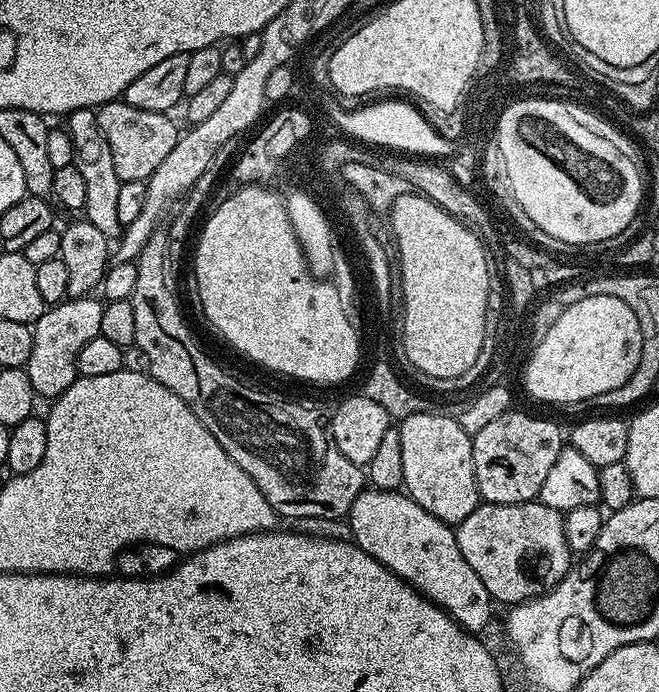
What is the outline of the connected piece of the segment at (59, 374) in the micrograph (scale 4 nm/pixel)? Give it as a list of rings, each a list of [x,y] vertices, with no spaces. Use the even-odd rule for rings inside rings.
[[[77,296],[63,300],[60,304],[45,307],[44,312],[32,325],[34,334],[34,350],[30,350],[30,358],[26,371],[30,378],[30,386],[34,386],[37,397],[51,402],[62,395],[77,378],[78,354],[82,354],[82,346],[90,342],[90,338],[100,335],[102,326],[102,310],[104,304],[92,296]]]

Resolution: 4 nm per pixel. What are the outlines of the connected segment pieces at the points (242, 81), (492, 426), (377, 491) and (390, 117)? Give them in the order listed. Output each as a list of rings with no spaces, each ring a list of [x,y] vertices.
[[[264,48],[264,51],[260,50],[256,60],[249,63],[244,72],[239,72],[237,76],[232,77],[230,95],[220,103],[218,110],[214,110],[214,114],[210,114],[206,122],[191,125],[187,129],[189,132],[185,136],[183,133],[177,139],[174,150],[170,150],[170,155],[158,165],[158,170],[154,170],[154,174],[146,181],[146,203],[142,206],[142,214],[138,214],[134,222],[126,225],[118,240],[120,245],[117,248],[115,245],[114,256],[117,261],[135,261],[142,248],[146,246],[150,234],[154,234],[161,227],[160,219],[164,215],[167,217],[173,211],[177,201],[194,186],[194,182],[202,178],[202,170],[210,166],[214,154],[218,154],[218,150],[229,147],[233,143],[231,140],[239,132],[257,127],[256,119],[263,114],[266,107],[266,78],[274,74],[274,70],[268,68],[268,64],[272,64],[268,56],[276,56],[276,52],[268,52],[268,48]]]
[[[509,410],[502,418],[488,423],[478,434],[472,437],[474,454],[474,478],[476,489],[480,491],[481,501],[490,504],[525,504],[527,500],[536,500],[542,490],[542,482],[554,458],[558,458],[562,447],[560,428],[552,420],[539,420],[536,416],[527,416],[524,412]]]
[[[365,487],[354,500],[354,506],[348,511],[346,524],[352,527],[351,539],[370,558],[382,562],[401,580],[405,580],[411,588],[415,588],[430,602],[434,602],[440,609],[446,612],[452,620],[457,620],[465,632],[473,634],[483,633],[483,628],[492,620],[492,607],[494,601],[492,595],[482,586],[482,578],[474,574],[474,569],[462,558],[462,550],[458,550],[455,531],[449,525],[442,523],[434,514],[422,510],[418,502],[414,502],[411,496],[397,490],[387,492],[381,488]]]
[[[380,98],[377,104],[368,104],[365,108],[360,108],[357,112],[344,112],[338,116],[338,124],[346,133],[349,132],[351,139],[356,142],[363,142],[365,145],[373,146],[377,144],[378,147],[384,148],[380,150],[395,150],[400,154],[411,154],[416,158],[440,158],[436,156],[447,157],[453,151],[453,141],[448,140],[443,134],[438,132],[434,125],[430,123],[423,112],[417,108],[417,105],[412,102],[410,104],[403,104],[400,100],[384,100],[388,98]]]

